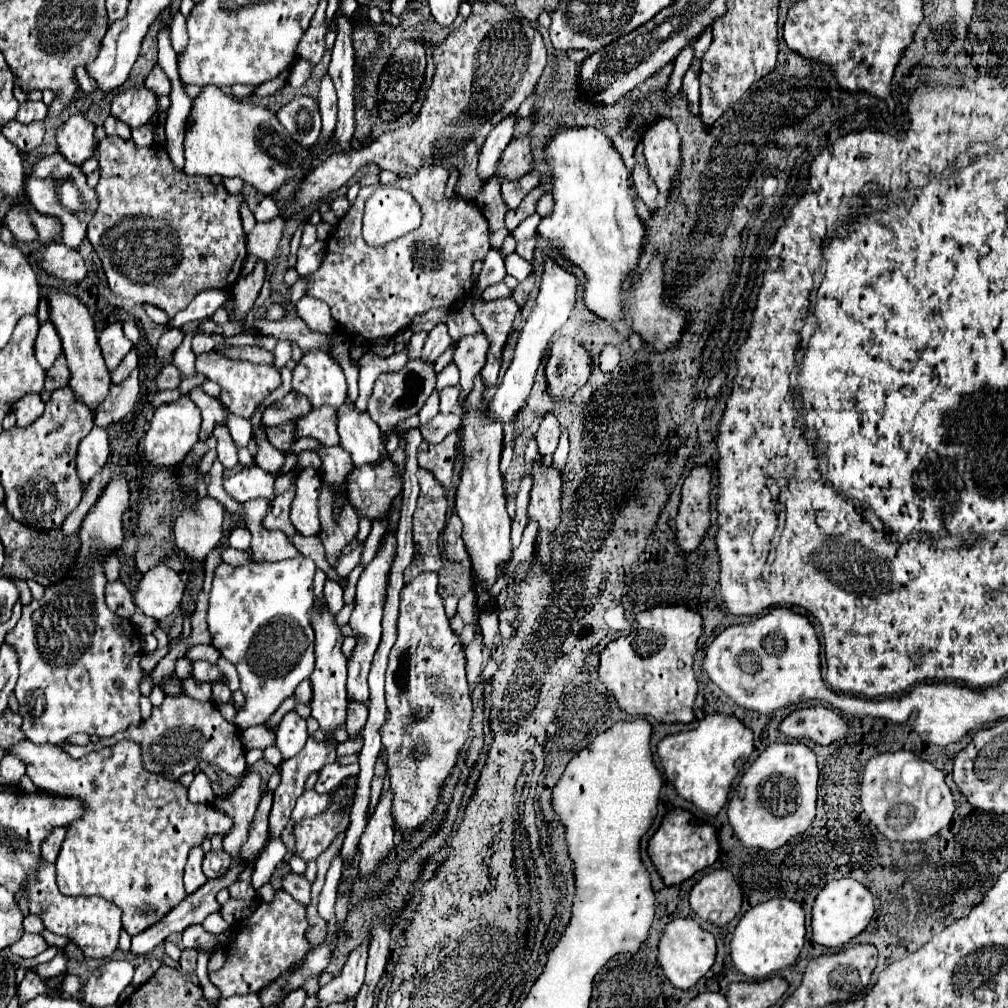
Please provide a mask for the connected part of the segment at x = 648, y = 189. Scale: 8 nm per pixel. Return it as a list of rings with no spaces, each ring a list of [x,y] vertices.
[[[637,160],[635,164],[635,170],[633,170],[633,182],[635,182],[635,188],[639,192],[639,196],[643,198],[643,202],[649,206],[649,210],[655,210],[655,196],[657,196],[657,186],[649,180],[647,176],[647,170],[645,170],[645,164],[643,160]]]

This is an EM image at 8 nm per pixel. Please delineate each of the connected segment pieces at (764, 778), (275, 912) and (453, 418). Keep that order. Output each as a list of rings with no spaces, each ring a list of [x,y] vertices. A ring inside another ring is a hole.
[[[801,742],[767,746],[743,774],[737,792],[727,804],[729,824],[741,844],[777,850],[789,838],[803,834],[815,818],[817,780],[817,758],[809,746]]]
[[[277,890],[271,902],[259,902],[253,918],[247,917],[238,923],[239,930],[235,934],[235,940],[227,946],[227,960],[223,968],[209,976],[221,992],[221,998],[259,992],[263,986],[271,984],[281,972],[303,960],[311,948],[305,936],[307,926],[309,922],[305,916],[305,906],[297,904],[297,900],[293,900],[293,896],[289,896],[285,890]],[[254,914],[257,915],[256,918]],[[253,922],[257,928],[249,926]]]
[[[439,412],[429,424],[419,426],[419,430],[421,430],[421,434],[423,434],[423,438],[427,442],[435,442],[437,444],[437,442],[445,440],[447,434],[455,432],[457,426],[459,426],[459,412],[451,412],[451,414],[441,414]]]

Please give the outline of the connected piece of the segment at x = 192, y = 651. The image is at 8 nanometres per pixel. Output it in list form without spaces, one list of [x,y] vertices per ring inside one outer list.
[[[201,644],[191,647],[185,657],[192,661],[204,660],[216,664],[220,656],[220,652],[211,644]]]

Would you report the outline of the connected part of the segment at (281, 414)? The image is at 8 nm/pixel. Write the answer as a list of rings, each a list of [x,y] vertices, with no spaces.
[[[291,390],[287,396],[283,396],[281,400],[273,402],[271,406],[265,408],[263,426],[275,426],[275,424],[281,424],[281,422],[295,420],[297,416],[305,416],[309,410],[311,410],[309,400]]]

